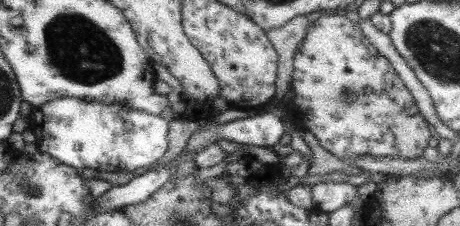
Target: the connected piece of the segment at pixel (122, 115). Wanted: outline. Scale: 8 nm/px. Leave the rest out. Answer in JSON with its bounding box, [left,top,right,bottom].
[27,97,167,172]

